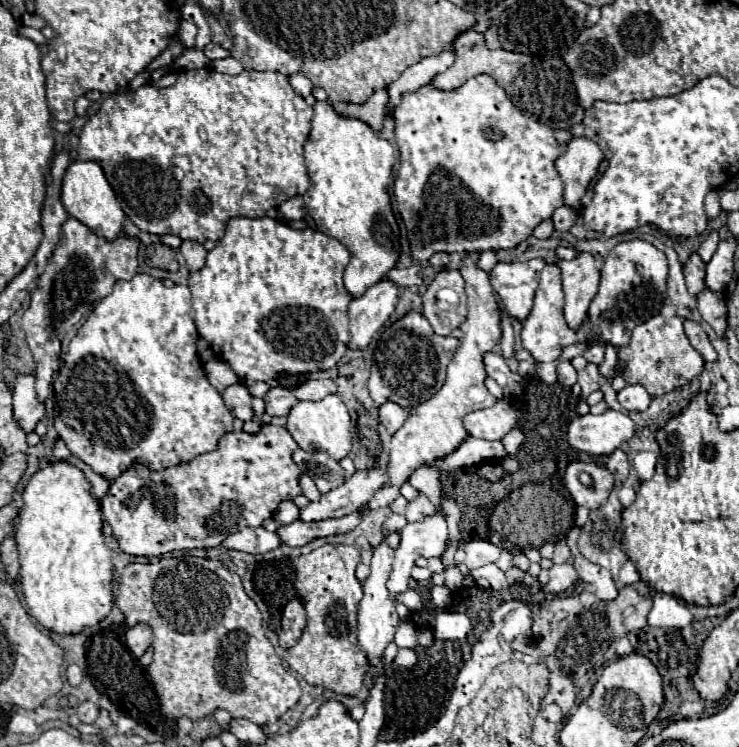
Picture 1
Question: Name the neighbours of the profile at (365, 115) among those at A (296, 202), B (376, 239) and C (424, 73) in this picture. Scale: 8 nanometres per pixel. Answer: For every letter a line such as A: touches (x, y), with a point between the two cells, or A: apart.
A: apart
B: touches (362, 122)
C: touches (386, 103)

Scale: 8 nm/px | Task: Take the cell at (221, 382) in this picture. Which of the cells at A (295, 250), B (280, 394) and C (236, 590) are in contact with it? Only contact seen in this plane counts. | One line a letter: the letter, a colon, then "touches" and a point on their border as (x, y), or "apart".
A: touches (229, 368)
B: apart
C: apart

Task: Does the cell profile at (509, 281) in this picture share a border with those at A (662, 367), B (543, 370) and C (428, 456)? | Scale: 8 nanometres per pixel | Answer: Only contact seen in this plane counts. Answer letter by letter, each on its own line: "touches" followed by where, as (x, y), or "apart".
A: apart
B: apart
C: touches (492, 286)

